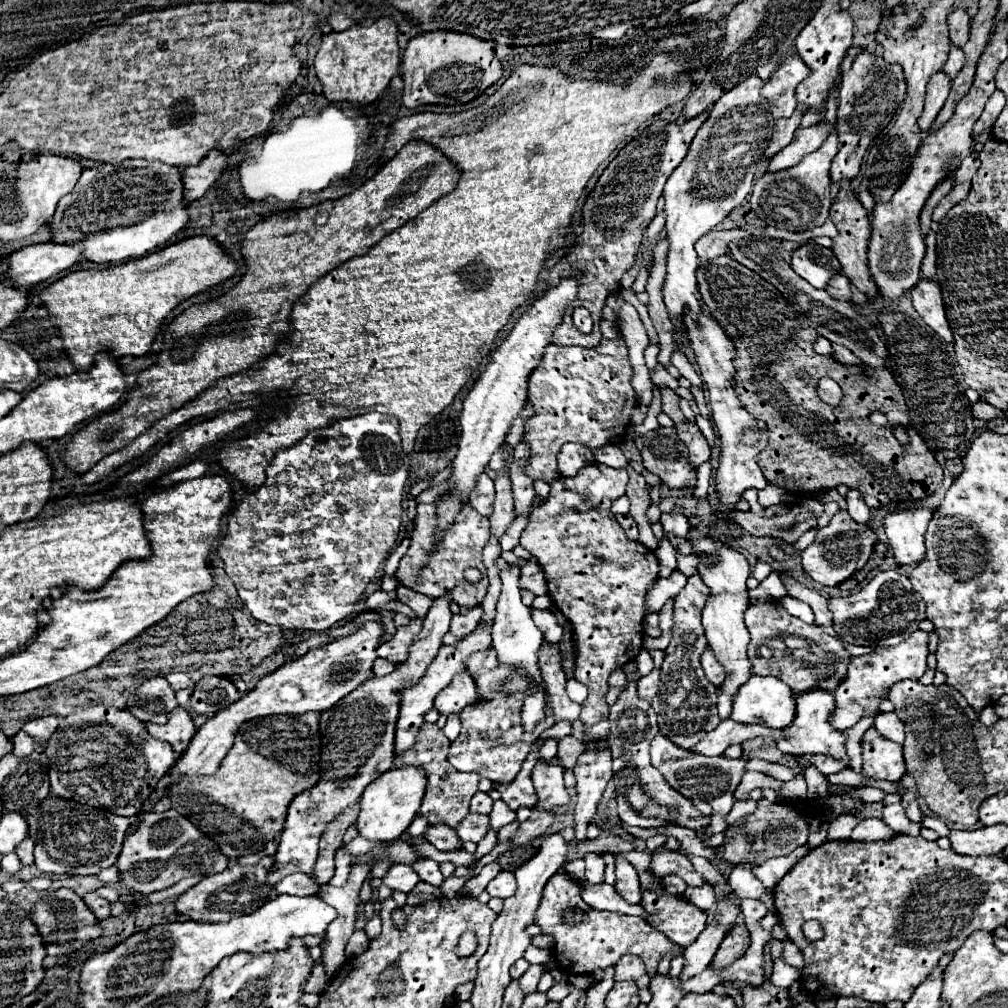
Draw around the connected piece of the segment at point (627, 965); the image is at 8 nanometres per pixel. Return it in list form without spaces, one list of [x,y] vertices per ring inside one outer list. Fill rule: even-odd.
[[[627,954],[615,964],[615,980],[633,980],[639,988],[649,988],[649,976],[639,956]]]

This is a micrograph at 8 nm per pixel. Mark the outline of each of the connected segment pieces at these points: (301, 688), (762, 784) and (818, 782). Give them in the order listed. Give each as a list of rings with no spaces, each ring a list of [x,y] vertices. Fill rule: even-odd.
[[[383,620],[365,622],[357,632],[349,634],[347,638],[313,648],[307,654],[303,654],[301,658],[291,660],[291,662],[283,664],[281,668],[263,676],[257,682],[257,686],[247,692],[247,696],[243,694],[235,704],[217,712],[215,718],[209,718],[201,726],[201,730],[197,730],[189,748],[185,750],[185,756],[171,770],[173,780],[181,774],[189,774],[189,776],[215,774],[221,760],[233,746],[235,732],[247,720],[253,720],[257,716],[269,716],[269,714],[323,712],[323,710],[331,708],[333,704],[337,704],[343,696],[353,692],[365,680],[373,678],[373,662],[377,660],[377,646],[383,640],[383,634],[385,634]]]
[[[745,772],[745,776],[741,778],[741,784],[737,786],[735,800],[749,798],[749,792],[755,790],[755,788],[777,788],[777,786],[779,786],[779,782],[775,782],[767,774],[761,774],[761,772]]]
[[[809,764],[809,767],[804,773],[805,780],[807,780],[807,788],[809,788],[809,794],[807,798],[813,800],[813,798],[825,798],[827,796],[827,778],[815,768],[815,764]]]

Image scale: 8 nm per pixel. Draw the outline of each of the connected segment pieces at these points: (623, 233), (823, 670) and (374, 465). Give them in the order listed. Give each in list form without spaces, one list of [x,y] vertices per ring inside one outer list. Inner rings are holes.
[[[709,110],[703,112],[701,116],[695,116],[693,120],[683,120],[681,124],[667,122],[667,120],[653,120],[635,138],[631,138],[627,146],[615,156],[615,160],[603,170],[603,174],[597,180],[597,186],[593,188],[593,192],[589,194],[583,206],[583,232],[577,238],[577,244],[585,248],[571,250],[573,270],[579,268],[583,272],[579,296],[567,306],[563,322],[553,334],[553,340],[551,340],[553,344],[593,348],[601,342],[599,322],[601,322],[601,310],[605,306],[605,298],[617,288],[621,288],[619,280],[631,268],[635,260],[635,254],[641,246],[643,230],[655,216],[655,206],[663,192],[665,180],[685,158],[695,132],[707,120],[707,116],[709,116]],[[577,306],[585,306],[591,312],[595,322],[595,328],[591,334],[581,334],[575,328],[571,320],[571,312]]]
[[[777,600],[765,604],[751,604],[745,610],[745,624],[751,634],[749,660],[753,664],[753,674],[777,676],[795,694],[811,688],[823,688],[833,692],[837,684],[845,678],[851,656],[841,646],[841,642],[829,636],[821,626],[805,624],[789,616],[789,612],[785,612],[785,608],[781,608]]]
[[[367,412],[359,414],[353,418],[345,418],[335,422],[329,428],[315,430],[307,434],[303,440],[299,440],[291,448],[283,448],[277,452],[273,458],[271,466],[267,468],[267,480],[265,484],[251,492],[231,514],[229,524],[227,524],[227,536],[217,548],[219,558],[225,562],[225,572],[231,576],[235,582],[235,588],[239,592],[239,598],[245,602],[253,618],[267,622],[267,624],[277,624],[281,628],[297,628],[297,630],[315,630],[323,632],[331,628],[337,622],[347,620],[355,612],[355,602],[361,598],[365,592],[367,584],[375,578],[377,570],[383,566],[383,562],[389,558],[393,552],[393,546],[399,536],[401,528],[401,514],[403,514],[403,492],[407,484],[407,476],[411,470],[411,456],[401,452],[401,436],[399,436],[399,420],[391,414],[381,414],[381,412]]]

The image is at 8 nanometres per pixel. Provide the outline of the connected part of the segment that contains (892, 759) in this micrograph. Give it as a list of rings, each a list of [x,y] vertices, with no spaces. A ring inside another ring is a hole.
[[[873,726],[861,738],[861,754],[863,770],[869,778],[897,782],[905,774],[901,746],[885,740]]]

